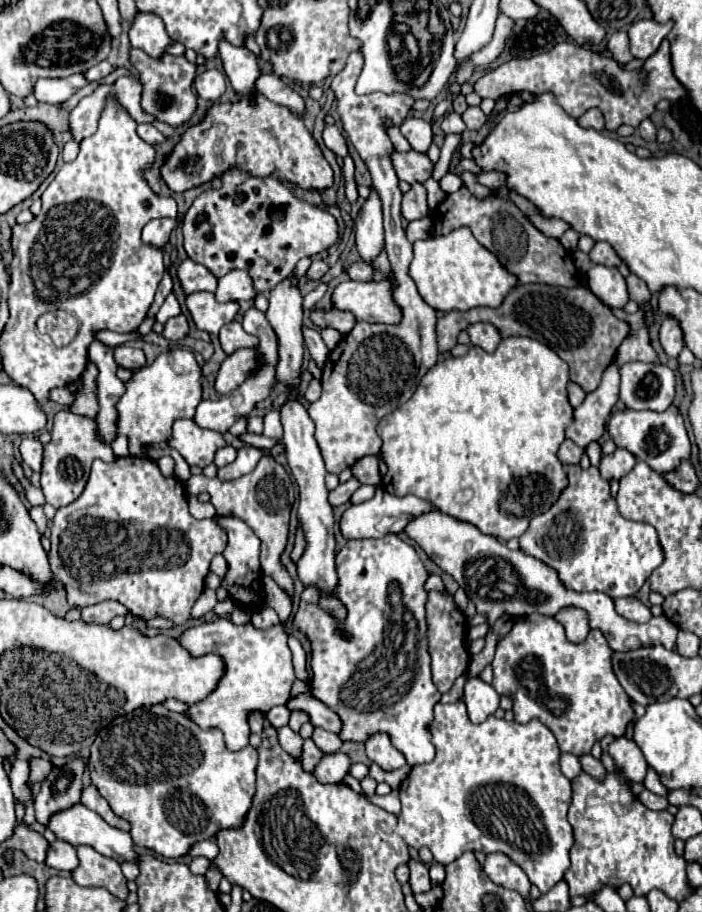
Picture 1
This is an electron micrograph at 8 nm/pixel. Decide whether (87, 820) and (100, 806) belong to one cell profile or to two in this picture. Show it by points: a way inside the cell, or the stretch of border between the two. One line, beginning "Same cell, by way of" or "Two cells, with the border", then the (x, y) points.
Two cells, with the border (80, 803), (96, 812), (96, 814), (99, 814), (110, 826), (124, 832), (129, 832)

